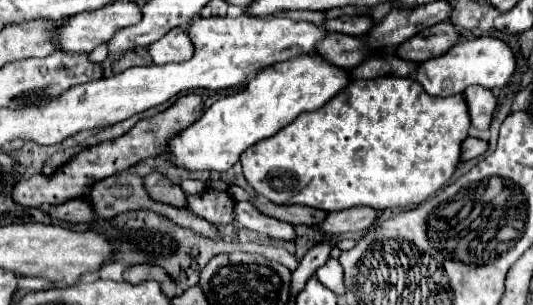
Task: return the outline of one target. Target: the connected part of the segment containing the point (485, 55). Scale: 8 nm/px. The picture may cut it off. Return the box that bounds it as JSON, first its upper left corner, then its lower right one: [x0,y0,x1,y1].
[413,36,515,96]

